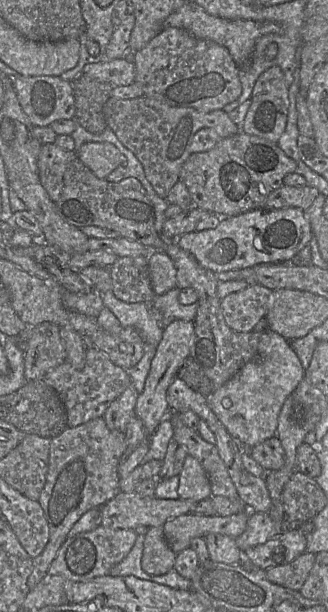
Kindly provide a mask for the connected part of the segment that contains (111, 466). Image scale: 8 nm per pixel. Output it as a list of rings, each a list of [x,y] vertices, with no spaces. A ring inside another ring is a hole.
[[[104,417],[66,428],[51,439],[46,482],[37,500],[48,522],[50,538],[43,552],[33,559],[29,591],[46,575],[73,525],[86,512],[100,508],[120,492],[118,464],[127,447],[126,434],[109,429]]]

